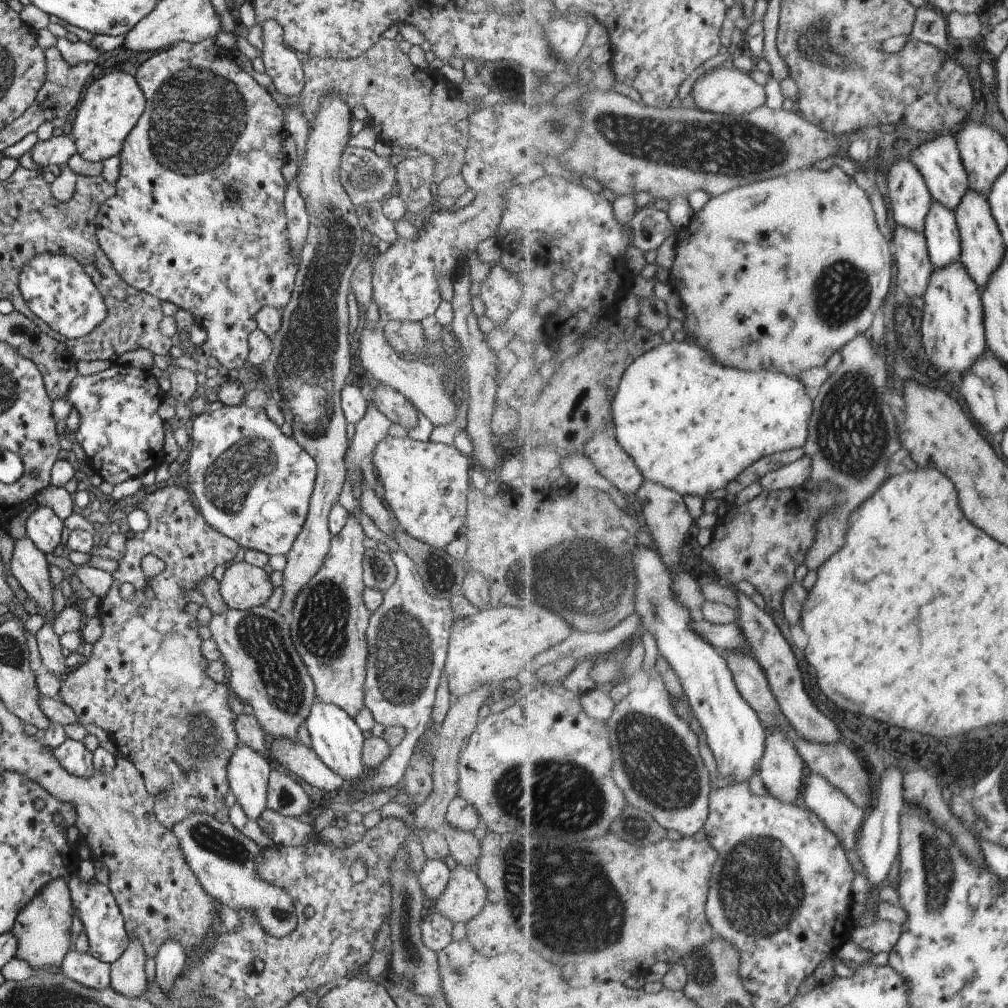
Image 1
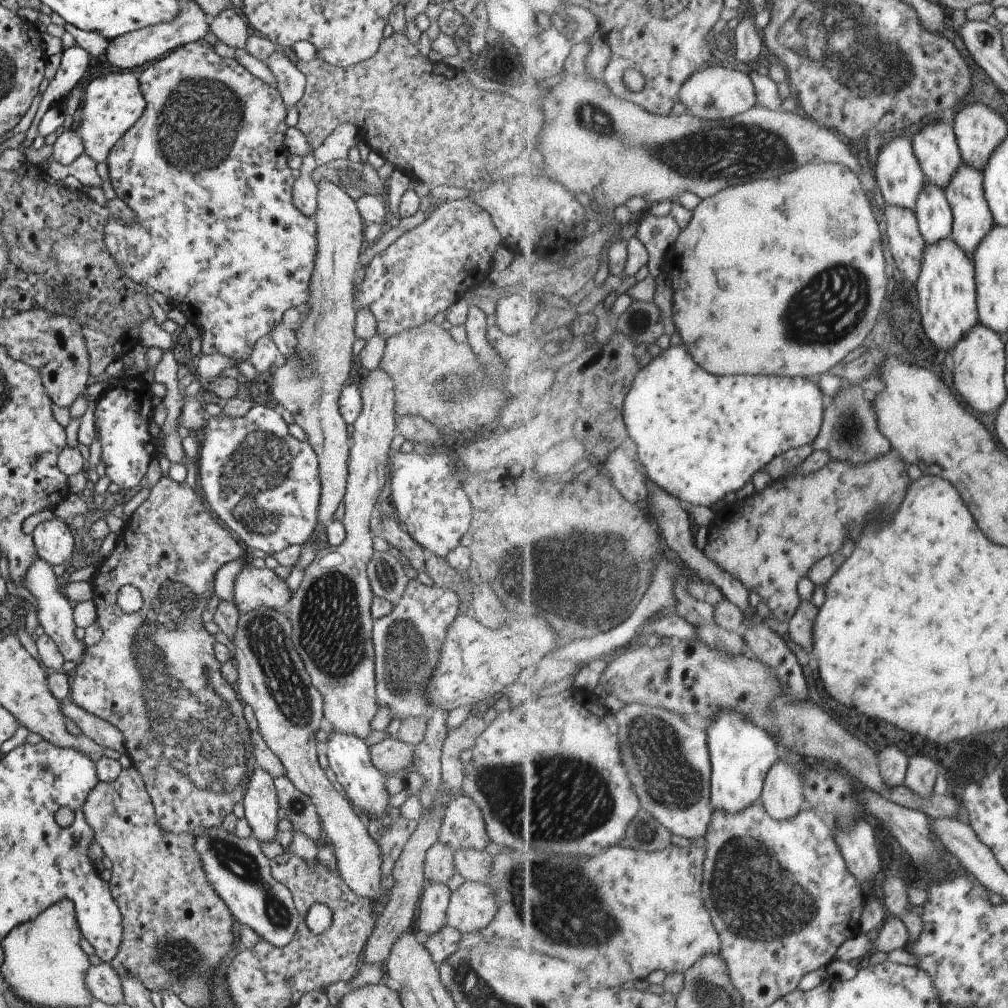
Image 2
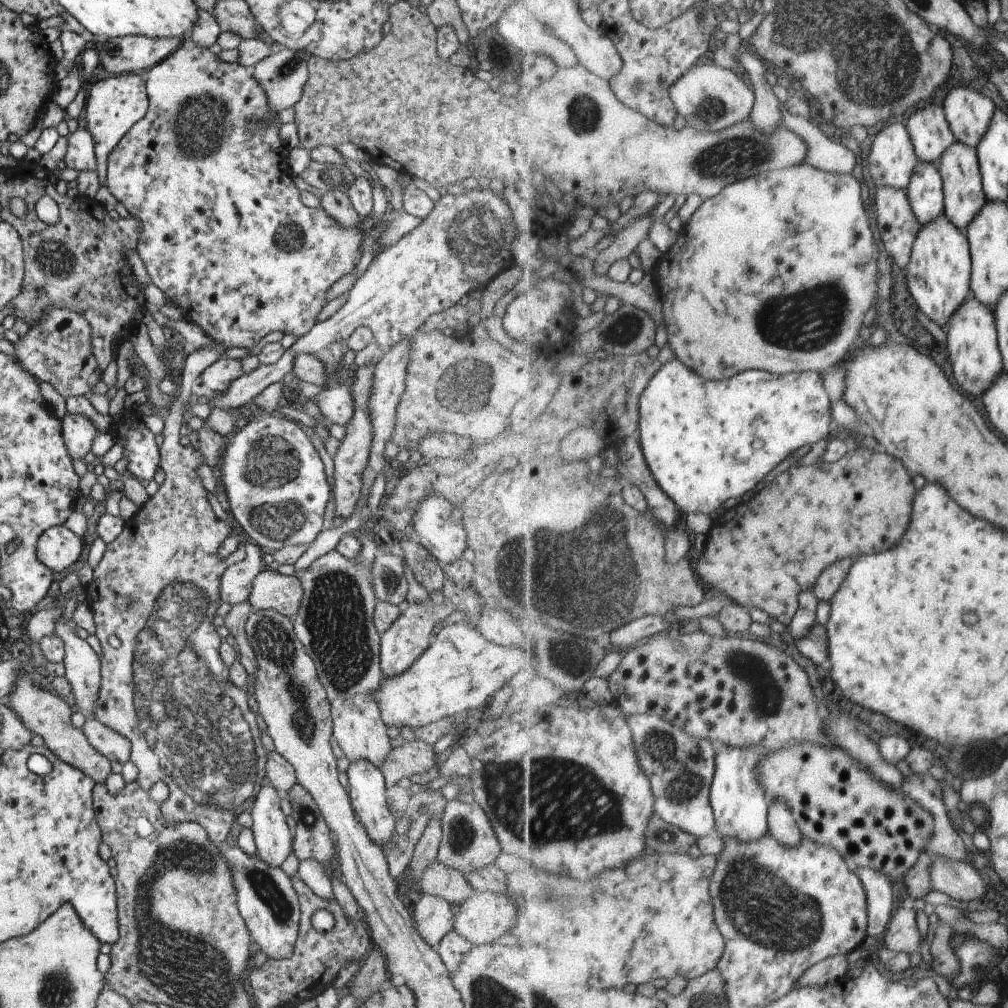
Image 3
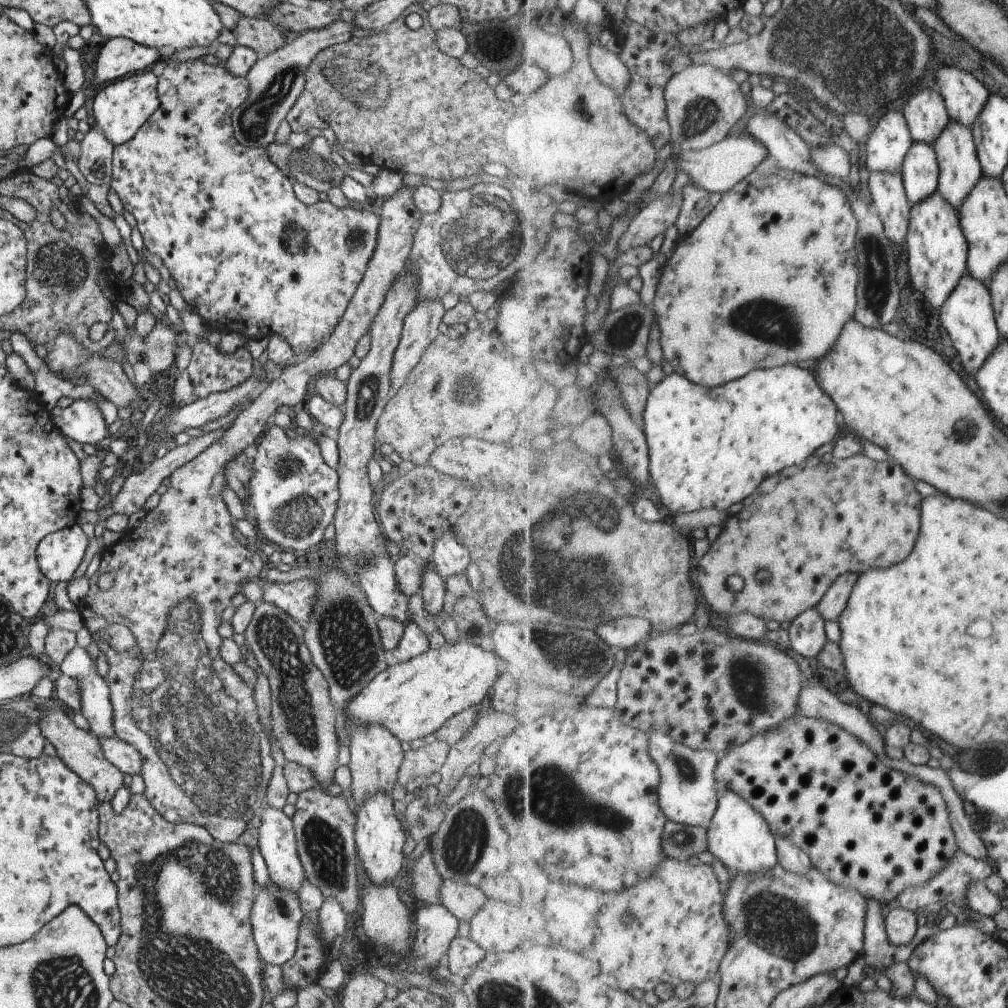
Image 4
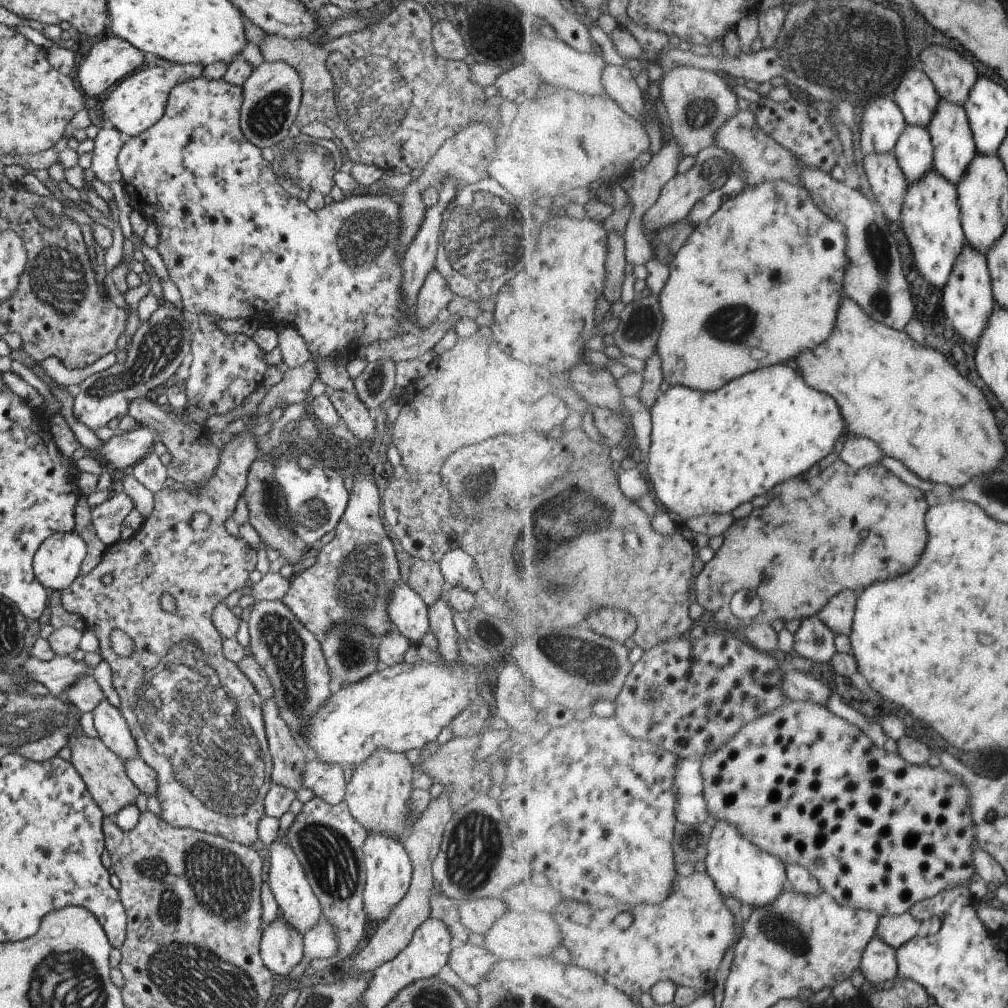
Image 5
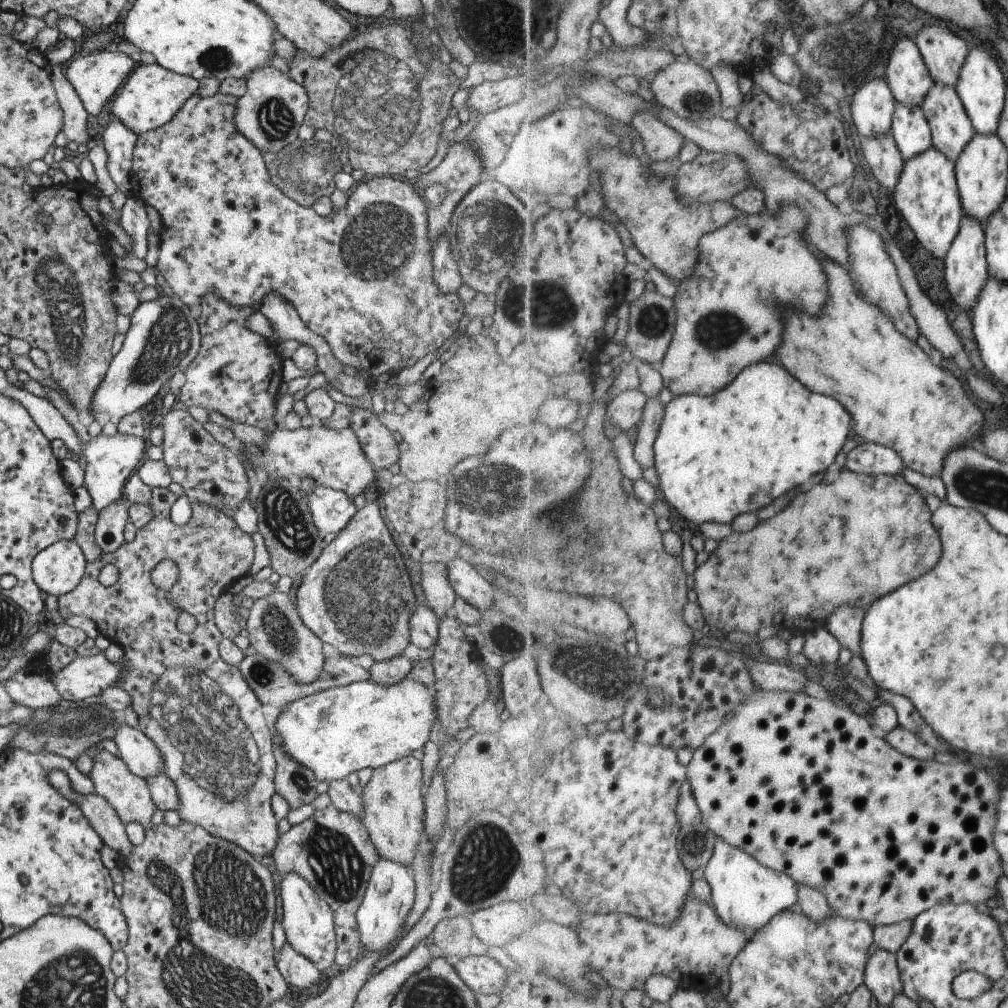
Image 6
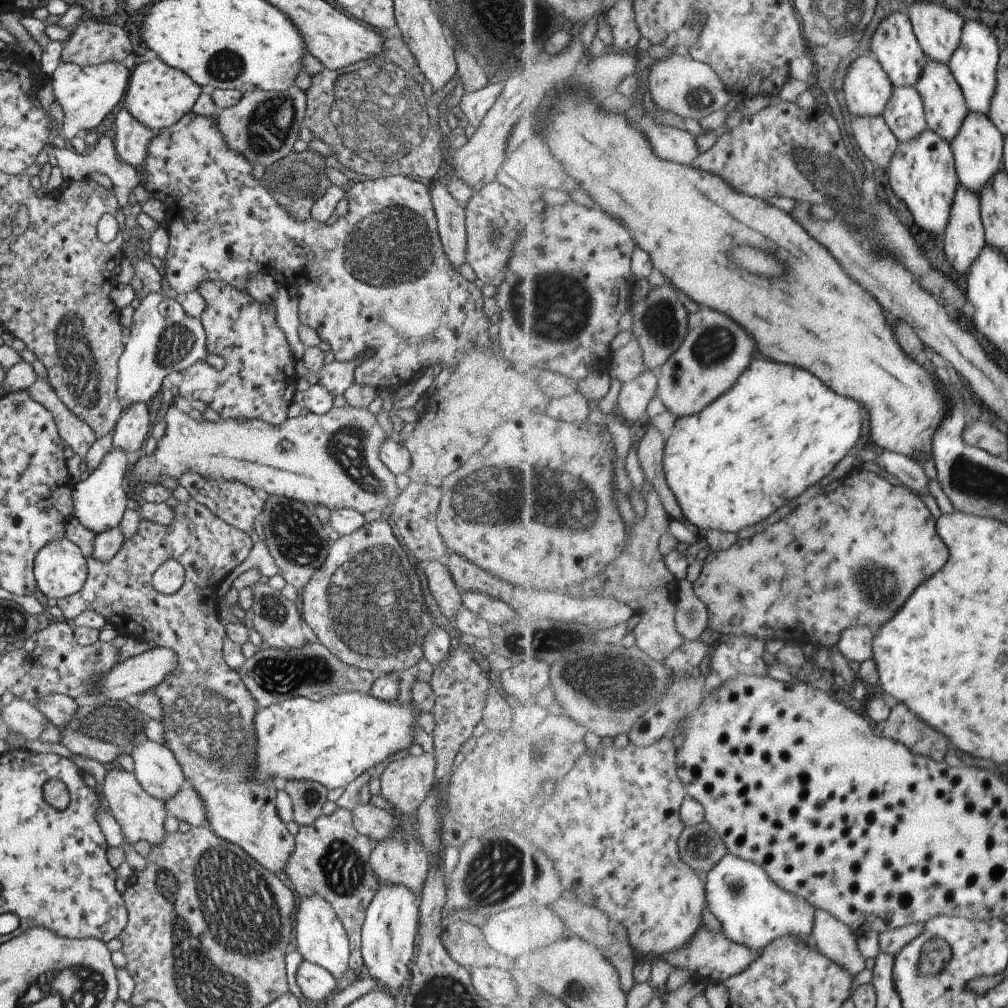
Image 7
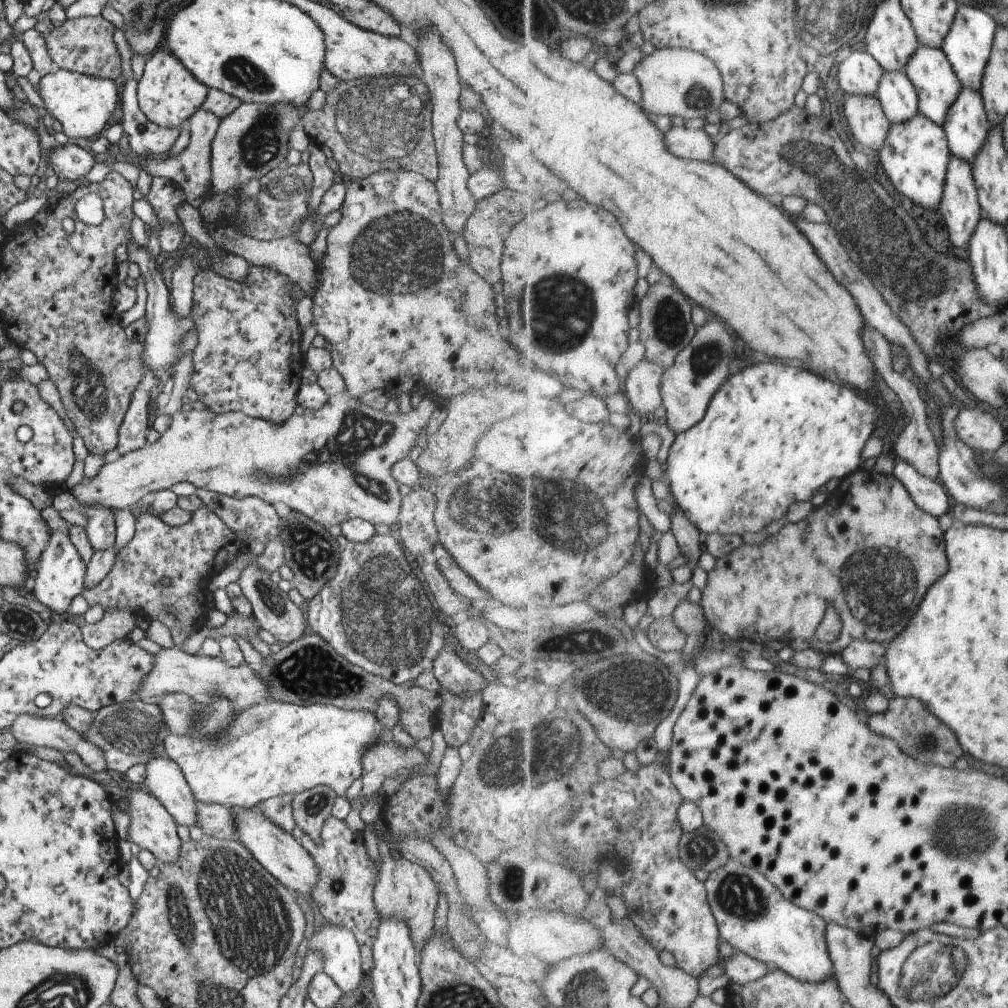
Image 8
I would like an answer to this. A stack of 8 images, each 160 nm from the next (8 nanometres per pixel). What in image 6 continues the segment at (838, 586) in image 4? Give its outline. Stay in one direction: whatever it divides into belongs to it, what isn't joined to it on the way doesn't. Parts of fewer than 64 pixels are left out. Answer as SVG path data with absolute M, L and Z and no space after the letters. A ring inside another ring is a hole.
M843 604L827 618L824 627L829 630L843 648L849 648L854 655L861 654L863 622L866 610L861 606Z

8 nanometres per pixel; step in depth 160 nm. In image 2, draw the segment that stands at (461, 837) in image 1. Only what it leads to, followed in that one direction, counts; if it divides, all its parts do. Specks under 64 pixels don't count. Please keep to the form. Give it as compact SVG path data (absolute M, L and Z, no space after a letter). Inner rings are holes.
M461 849L452 853L454 870L472 883L487 882L493 858L484 850Z

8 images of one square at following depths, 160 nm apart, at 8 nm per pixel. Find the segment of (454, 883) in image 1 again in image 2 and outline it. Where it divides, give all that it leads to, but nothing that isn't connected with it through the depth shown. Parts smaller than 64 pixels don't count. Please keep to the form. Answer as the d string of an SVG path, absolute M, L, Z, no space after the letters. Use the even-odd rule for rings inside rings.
M464 881L450 893L446 924L460 933L479 932L490 924L496 910L496 896L486 883Z

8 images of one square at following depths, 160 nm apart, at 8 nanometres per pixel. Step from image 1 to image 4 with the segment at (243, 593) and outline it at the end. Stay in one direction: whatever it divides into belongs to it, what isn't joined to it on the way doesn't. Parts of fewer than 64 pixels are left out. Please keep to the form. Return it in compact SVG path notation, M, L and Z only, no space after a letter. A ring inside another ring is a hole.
M302 578L287 584L260 583L262 601L275 605L302 625L309 620L318 591L315 579Z

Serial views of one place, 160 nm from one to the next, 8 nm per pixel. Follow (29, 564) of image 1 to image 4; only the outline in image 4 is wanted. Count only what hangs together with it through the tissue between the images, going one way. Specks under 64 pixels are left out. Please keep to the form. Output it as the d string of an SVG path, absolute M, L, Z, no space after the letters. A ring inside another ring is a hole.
M75 645L61 661L61 664L55 668L56 673L63 673L73 677L80 688L80 710L88 722L88 730L98 739L113 738L114 730L112 725L112 706L109 698L107 683L103 677L97 674L95 661L91 659L85 649Z

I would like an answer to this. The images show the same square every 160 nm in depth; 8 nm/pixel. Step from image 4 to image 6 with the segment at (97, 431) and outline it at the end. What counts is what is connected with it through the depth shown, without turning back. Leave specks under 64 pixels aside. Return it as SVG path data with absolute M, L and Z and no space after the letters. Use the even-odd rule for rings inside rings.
M160 292L153 300L141 301L130 314L130 325L124 334L122 345L112 356L111 362L108 362L108 369L93 393L90 412L109 414L111 420L116 421L123 415L139 410L157 394L157 390L164 382L168 382L175 372L184 372L199 350L200 340L197 321L189 313L189 307L175 295Z

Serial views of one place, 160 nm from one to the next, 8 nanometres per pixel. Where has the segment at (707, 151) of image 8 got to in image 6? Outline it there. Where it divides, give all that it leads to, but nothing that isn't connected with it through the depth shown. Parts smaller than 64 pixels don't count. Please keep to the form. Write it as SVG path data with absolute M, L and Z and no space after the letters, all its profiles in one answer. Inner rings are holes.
M641 110L631 125L640 133L648 159L666 162L679 158L686 143L683 134L658 120L655 114Z

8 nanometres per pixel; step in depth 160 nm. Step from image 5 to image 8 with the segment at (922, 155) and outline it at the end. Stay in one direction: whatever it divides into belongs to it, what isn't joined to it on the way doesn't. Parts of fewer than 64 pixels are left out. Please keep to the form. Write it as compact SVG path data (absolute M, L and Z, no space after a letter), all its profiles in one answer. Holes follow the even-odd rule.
M905 70L886 71L877 96L891 124L909 121L920 112L917 88Z

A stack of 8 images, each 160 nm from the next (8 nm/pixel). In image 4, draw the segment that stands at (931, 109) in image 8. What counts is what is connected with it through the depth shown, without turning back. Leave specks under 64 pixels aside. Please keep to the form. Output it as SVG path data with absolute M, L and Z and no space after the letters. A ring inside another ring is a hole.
M951 120L945 132L934 142L940 166L938 192L941 193L957 210L962 207L966 198L973 192L975 185L985 176L982 163L978 157L978 147L972 127L962 122Z

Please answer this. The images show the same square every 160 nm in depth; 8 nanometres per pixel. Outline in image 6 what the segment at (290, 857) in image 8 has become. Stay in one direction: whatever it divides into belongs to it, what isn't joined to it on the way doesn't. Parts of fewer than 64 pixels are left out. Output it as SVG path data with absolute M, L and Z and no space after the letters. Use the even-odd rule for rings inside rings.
M153 487L150 490L150 493L151 498L148 503L149 508L151 508L151 520L149 520L145 526L136 529L135 536L132 538L131 542L124 542L119 548L117 548L117 550L113 550L113 552L110 553L102 553L95 562L86 564L83 576L81 577L81 580L79 580L79 584L77 584L73 590L70 590L63 595L59 595L56 598L58 612L61 617L65 617L66 615L83 615L85 618L91 618L91 622L95 622L95 626L97 626L98 634L105 636L109 642L117 644L117 646L120 646L121 650L123 650L121 662L123 662L123 668L125 668L125 670L119 674L119 680L115 682L115 687L119 687L121 690L125 690L125 692L129 694L129 698L131 698L131 708L133 709L133 712L135 712L135 716L138 717L139 730L149 740L152 740L155 743L155 746L162 754L164 760L163 774L173 781L178 794L177 814L179 814L181 822L199 825L210 835L235 843L245 852L260 859L262 856L272 854L272 850L275 848L276 842L279 838L279 832L277 831L276 825L277 820L270 807L271 797L275 794L273 777L276 767L276 760L272 753L273 735L271 733L274 731L273 726L279 715L279 709L269 704L261 704L257 696L253 694L253 691L247 686L245 680L243 680L243 676L239 672L239 669L223 662L223 659L218 653L218 644L222 639L222 636L219 634L219 630L215 628L213 618L214 604L217 598L219 598L219 595L223 592L227 592L228 588L235 584L237 580L249 574L249 566L251 566L251 561L254 557L254 544L252 538L242 530L239 530L239 527L231 518L225 516L221 511L197 501L190 501L191 517L189 520L184 525L177 526L171 522L169 516L169 510L177 496L174 493L171 493L167 487ZM165 559L171 560L171 562L177 566L177 582L175 582L173 588L168 591L153 586L153 582L150 580L151 570L153 570L161 560ZM109 563L117 569L117 580L113 585L104 587L98 582L97 575L99 574L99 569L102 565ZM179 613L186 613L194 616L196 627L193 632L190 632L189 634L180 634L179 629L175 626Z

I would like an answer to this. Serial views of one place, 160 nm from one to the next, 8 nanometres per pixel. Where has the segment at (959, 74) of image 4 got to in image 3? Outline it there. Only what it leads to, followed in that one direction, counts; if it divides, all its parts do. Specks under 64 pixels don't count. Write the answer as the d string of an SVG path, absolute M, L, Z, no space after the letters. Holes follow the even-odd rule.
M957 85L949 90L943 105L957 140L977 148L993 125L997 112L993 100L983 92Z

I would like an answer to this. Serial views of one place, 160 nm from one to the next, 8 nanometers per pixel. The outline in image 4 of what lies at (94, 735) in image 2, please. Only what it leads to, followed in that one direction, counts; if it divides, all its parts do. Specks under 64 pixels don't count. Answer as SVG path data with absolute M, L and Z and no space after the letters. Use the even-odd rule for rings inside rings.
M113 738L98 739L103 756L122 774L140 775L140 754L126 742Z

